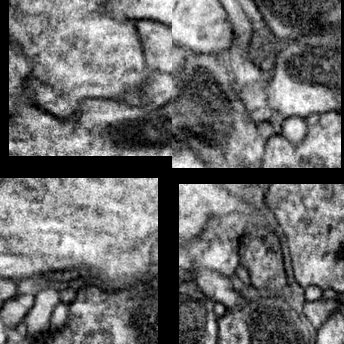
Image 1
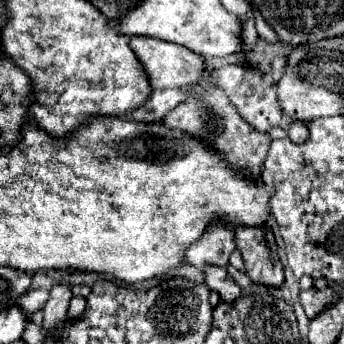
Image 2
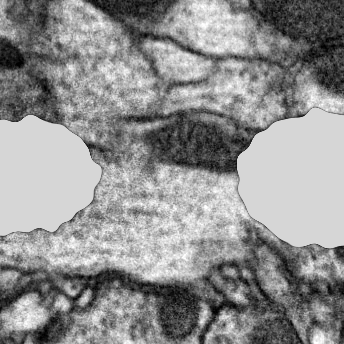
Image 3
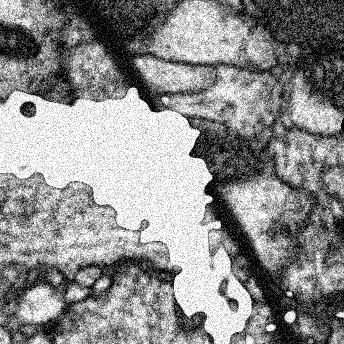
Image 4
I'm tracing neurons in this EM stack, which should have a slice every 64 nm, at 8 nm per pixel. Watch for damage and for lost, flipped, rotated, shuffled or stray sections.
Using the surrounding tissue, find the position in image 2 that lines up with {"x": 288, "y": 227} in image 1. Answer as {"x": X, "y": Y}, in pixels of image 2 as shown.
{"x": 282, "y": 216}

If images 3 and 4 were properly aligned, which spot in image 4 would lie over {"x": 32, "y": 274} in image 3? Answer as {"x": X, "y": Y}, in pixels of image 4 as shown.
{"x": 41, "y": 267}

